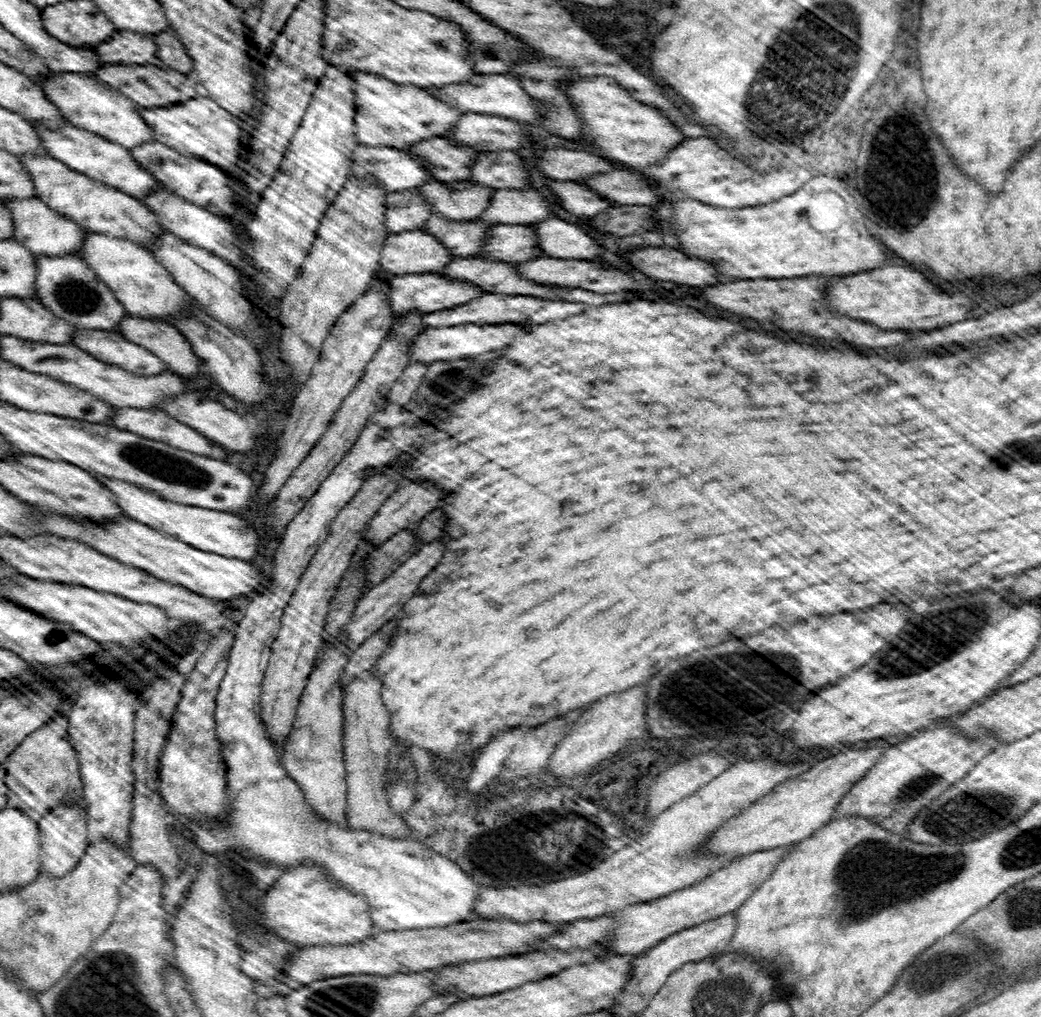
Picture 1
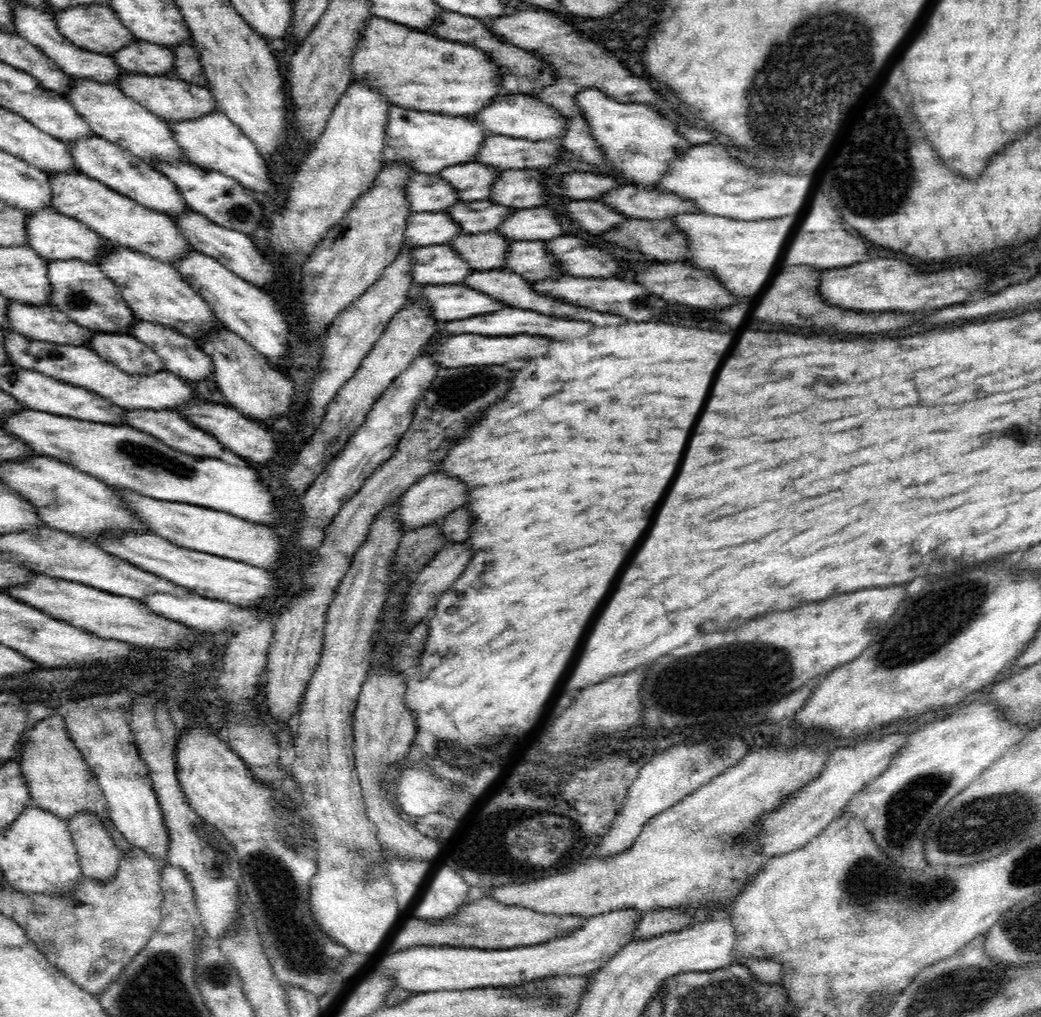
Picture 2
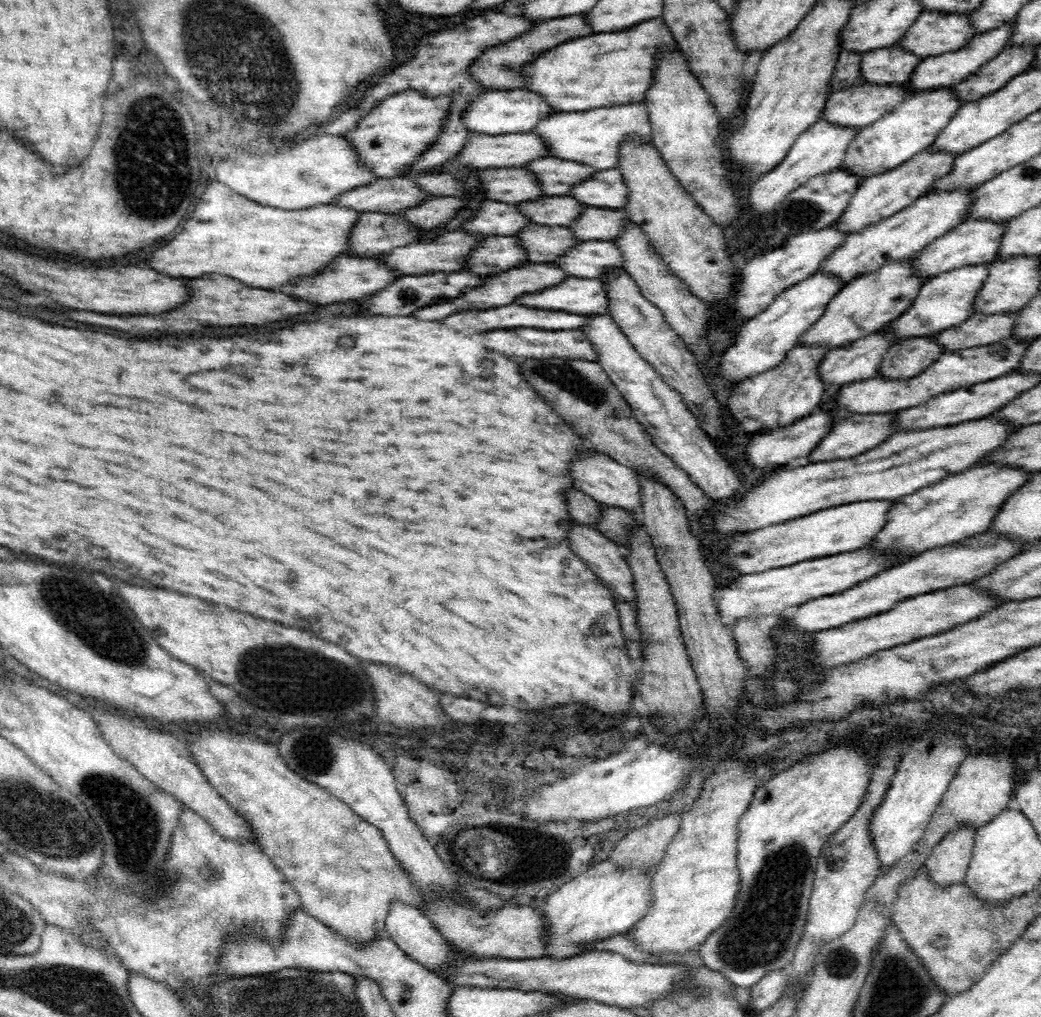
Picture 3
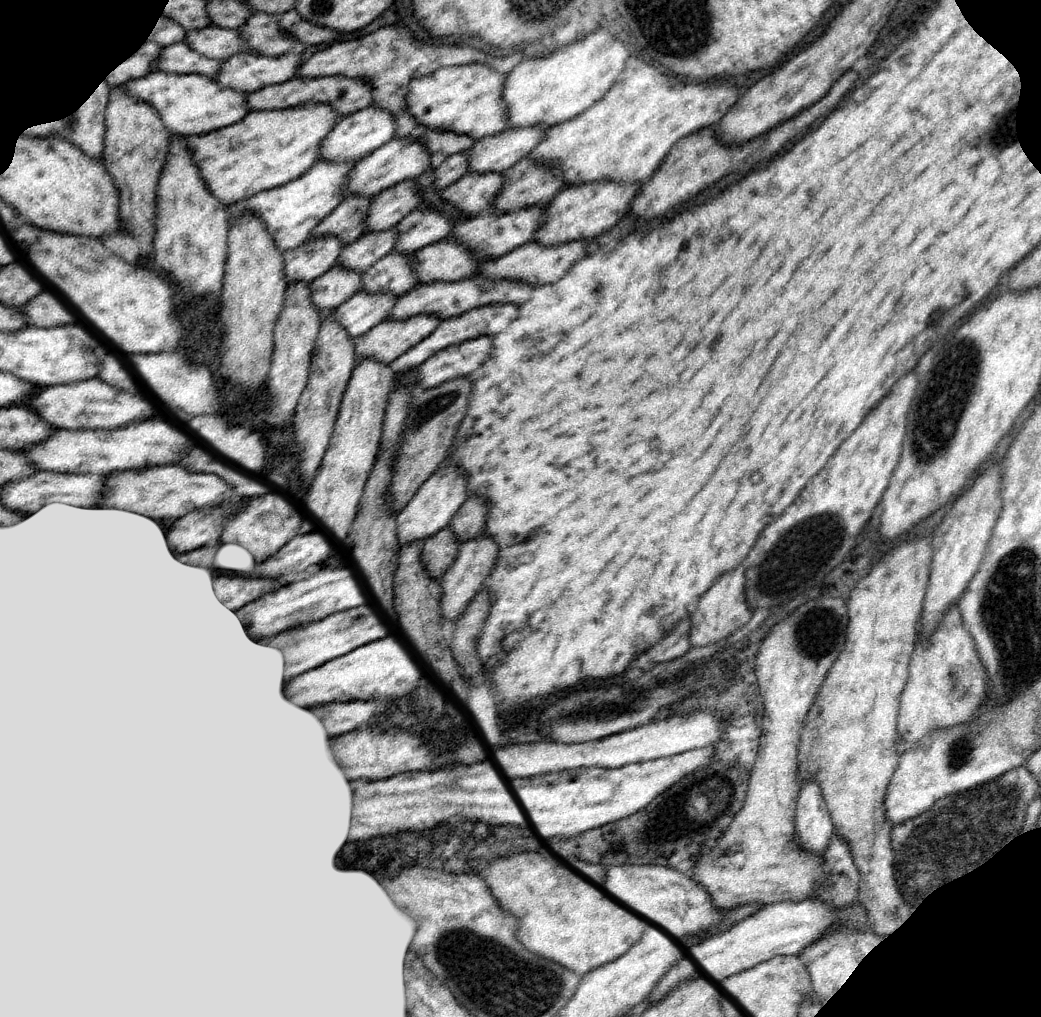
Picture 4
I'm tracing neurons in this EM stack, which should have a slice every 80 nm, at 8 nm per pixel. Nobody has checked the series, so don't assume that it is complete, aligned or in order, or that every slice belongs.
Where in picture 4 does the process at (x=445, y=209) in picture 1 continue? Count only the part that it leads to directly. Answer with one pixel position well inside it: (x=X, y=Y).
(x=369, y=249)

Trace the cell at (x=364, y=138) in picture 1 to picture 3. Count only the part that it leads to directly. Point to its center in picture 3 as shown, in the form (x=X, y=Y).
(x=593, y=139)

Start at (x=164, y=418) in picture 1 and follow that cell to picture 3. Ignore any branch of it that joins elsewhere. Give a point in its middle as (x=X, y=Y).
(x=849, y=438)

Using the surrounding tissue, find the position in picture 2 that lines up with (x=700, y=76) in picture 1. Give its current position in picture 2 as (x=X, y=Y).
(x=683, y=82)

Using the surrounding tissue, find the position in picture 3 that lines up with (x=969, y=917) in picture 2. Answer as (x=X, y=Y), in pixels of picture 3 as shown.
(x=68, y=919)

